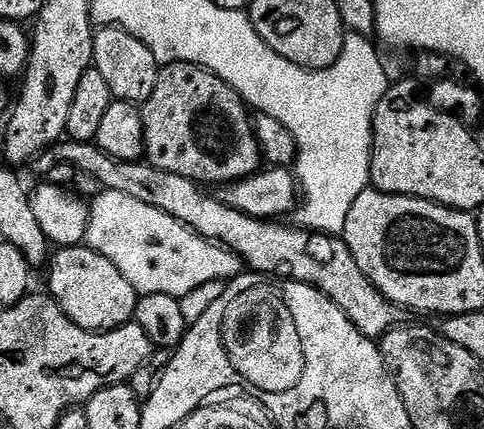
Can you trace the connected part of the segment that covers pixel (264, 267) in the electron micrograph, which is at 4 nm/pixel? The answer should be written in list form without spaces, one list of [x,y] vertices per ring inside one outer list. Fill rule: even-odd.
[[[67,139],[48,149],[47,152],[39,154],[37,158],[39,173],[46,175],[49,167],[62,161],[74,167],[76,173],[93,175],[93,178],[97,179],[103,189],[121,191],[121,195],[129,195],[141,203],[149,203],[149,207],[157,207],[157,211],[165,211],[165,215],[173,215],[173,219],[177,219],[182,225],[187,225],[194,233],[199,233],[205,239],[214,241],[222,245],[224,249],[230,249],[231,252],[236,253],[240,262],[248,270],[262,273],[263,276],[272,279],[296,281],[302,285],[313,286],[333,303],[337,303],[337,307],[341,307],[341,311],[345,311],[345,315],[353,323],[353,327],[357,327],[357,331],[361,331],[361,335],[372,339],[382,339],[390,329],[396,328],[400,324],[401,310],[399,306],[393,304],[385,295],[381,295],[381,291],[377,291],[377,287],[371,284],[365,271],[361,271],[361,267],[357,267],[357,259],[353,259],[353,255],[342,236],[320,233],[306,227],[296,227],[294,224],[292,224],[293,226],[283,225],[287,223],[280,223],[275,219],[250,217],[241,211],[233,211],[233,207],[221,203],[218,196],[211,194],[210,197],[203,190],[206,188],[200,187],[187,177],[173,175],[173,171],[161,171],[161,167],[153,167],[146,159],[114,161],[109,155],[105,155],[105,151],[101,151],[98,145],[89,141]]]

